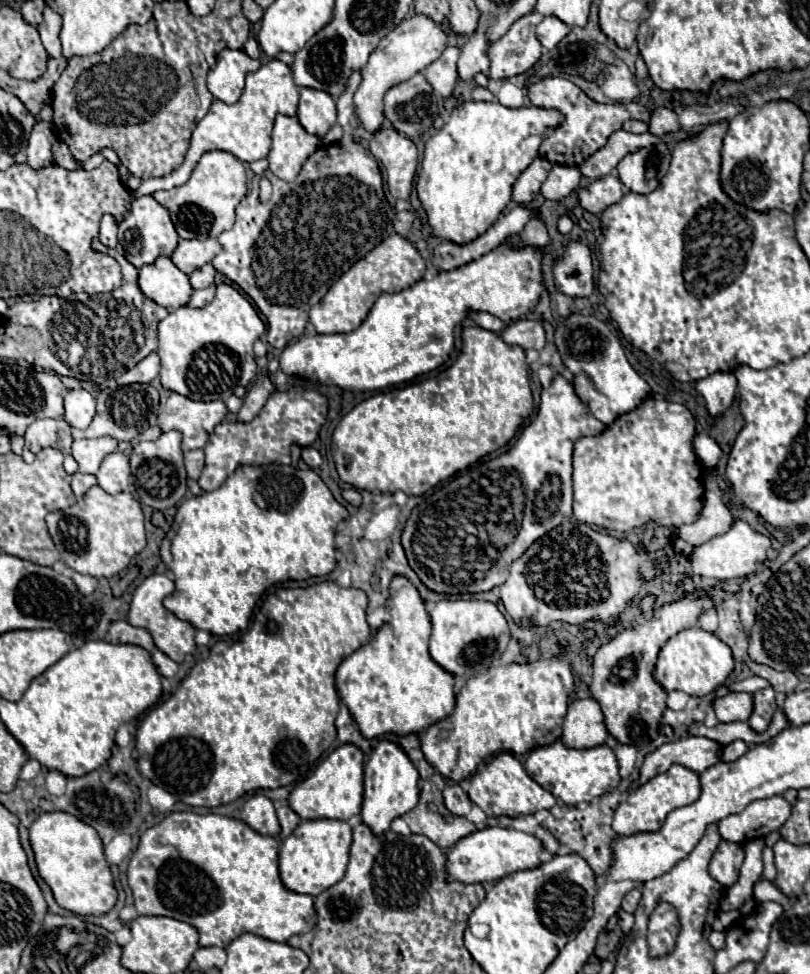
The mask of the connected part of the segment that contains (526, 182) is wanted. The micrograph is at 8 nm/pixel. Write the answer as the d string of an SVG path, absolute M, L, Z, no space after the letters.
M536 157L532 161L532 165L518 177L518 181L514 183L514 199L516 203L522 203L522 205L528 205L538 193L540 193L540 187L542 183L546 181L548 173L552 169L552 163L544 157Z

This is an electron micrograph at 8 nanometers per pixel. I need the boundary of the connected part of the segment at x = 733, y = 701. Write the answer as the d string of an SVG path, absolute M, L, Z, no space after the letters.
M728 693L714 701L714 711L720 723L748 721L754 709L754 699L750 693Z

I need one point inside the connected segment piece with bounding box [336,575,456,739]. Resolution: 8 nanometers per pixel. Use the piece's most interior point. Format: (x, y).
(391, 685)

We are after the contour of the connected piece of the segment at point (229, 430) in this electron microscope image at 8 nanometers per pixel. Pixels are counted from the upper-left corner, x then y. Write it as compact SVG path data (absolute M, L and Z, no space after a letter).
M294 387L284 393L274 391L268 397L262 411L250 423L224 421L216 425L214 433L210 435L204 447L206 463L198 479L198 485L204 491L214 491L228 479L230 473L234 473L238 465L264 465L264 463L288 465L290 445L292 443L298 443L300 447L312 445L326 419L326 413L328 413L328 399L316 389Z

